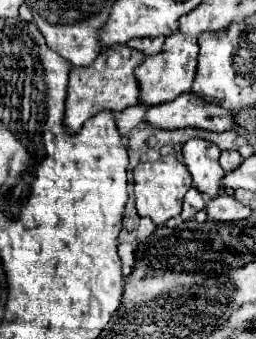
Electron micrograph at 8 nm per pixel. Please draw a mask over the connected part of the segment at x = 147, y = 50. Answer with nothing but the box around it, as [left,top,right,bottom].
[128,38,164,54]

